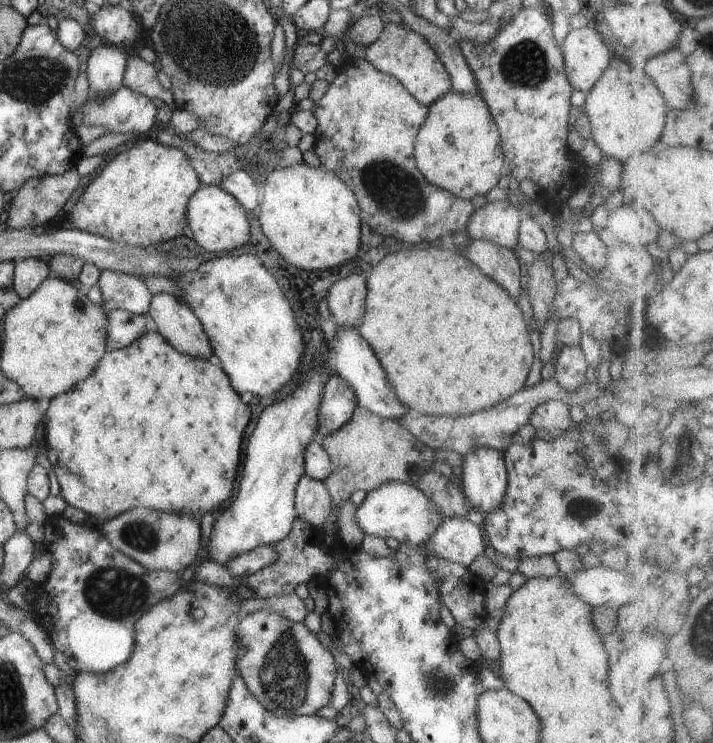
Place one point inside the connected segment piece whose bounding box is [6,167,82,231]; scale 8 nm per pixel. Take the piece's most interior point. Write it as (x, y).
(39, 200)

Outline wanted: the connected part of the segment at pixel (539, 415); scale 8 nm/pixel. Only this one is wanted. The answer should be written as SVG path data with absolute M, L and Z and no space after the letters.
M548 401L534 409L529 424L552 434L563 434L576 423L570 417L570 406L560 401Z

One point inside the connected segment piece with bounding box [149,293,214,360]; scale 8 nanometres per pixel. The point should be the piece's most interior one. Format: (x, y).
(176, 322)

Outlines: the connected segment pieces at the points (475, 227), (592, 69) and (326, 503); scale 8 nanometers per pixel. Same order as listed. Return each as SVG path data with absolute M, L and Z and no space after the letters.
M509 199L486 203L475 210L466 225L470 239L489 240L514 249L518 246L522 213Z
M587 26L579 29L572 28L564 38L561 49L568 82L572 85L573 90L580 90L586 94L598 82L609 65L612 55L617 51L605 31L597 32Z
M306 474L300 477L295 488L295 511L298 517L309 522L316 530L323 528L333 512L331 496L324 481Z

